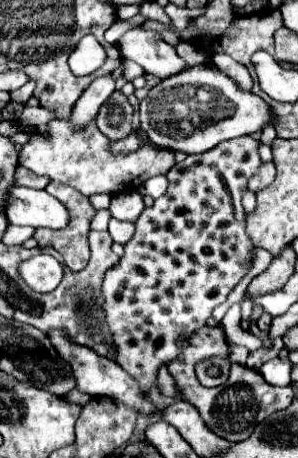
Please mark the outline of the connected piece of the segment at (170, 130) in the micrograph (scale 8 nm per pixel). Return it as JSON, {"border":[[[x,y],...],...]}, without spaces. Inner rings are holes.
{"border":[[[208,62],[186,68],[182,74],[174,74],[174,78],[166,78],[154,86],[140,102],[140,120],[142,130],[156,146],[200,154],[224,140],[260,132],[266,124],[272,124],[274,116],[260,96],[242,90],[232,78]]]}

